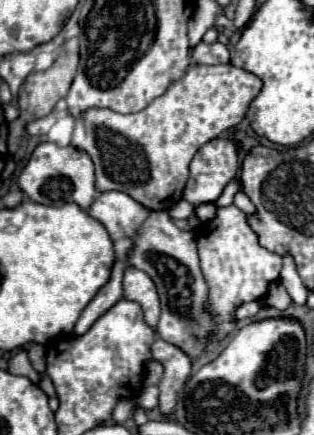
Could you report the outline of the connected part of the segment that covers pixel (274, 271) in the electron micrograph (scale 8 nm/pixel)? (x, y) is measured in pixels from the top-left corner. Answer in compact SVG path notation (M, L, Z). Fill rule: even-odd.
M235 204L217 208L217 216L205 222L195 236L201 258L201 272L209 286L207 308L215 314L213 320L217 326L215 334L211 334L207 340L209 344L215 344L237 328L237 320L233 314L241 304L263 300L267 296L271 282L279 280L281 256L269 252L259 244L257 234L251 230L247 222L247 214L241 212Z

